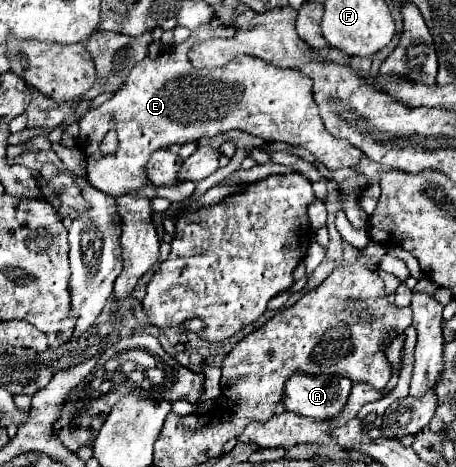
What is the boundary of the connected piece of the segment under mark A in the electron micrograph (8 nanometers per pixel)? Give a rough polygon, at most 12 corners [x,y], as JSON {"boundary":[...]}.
{"boundary":[[291,376],[281,402],[325,420],[345,406],[345,376]]}

